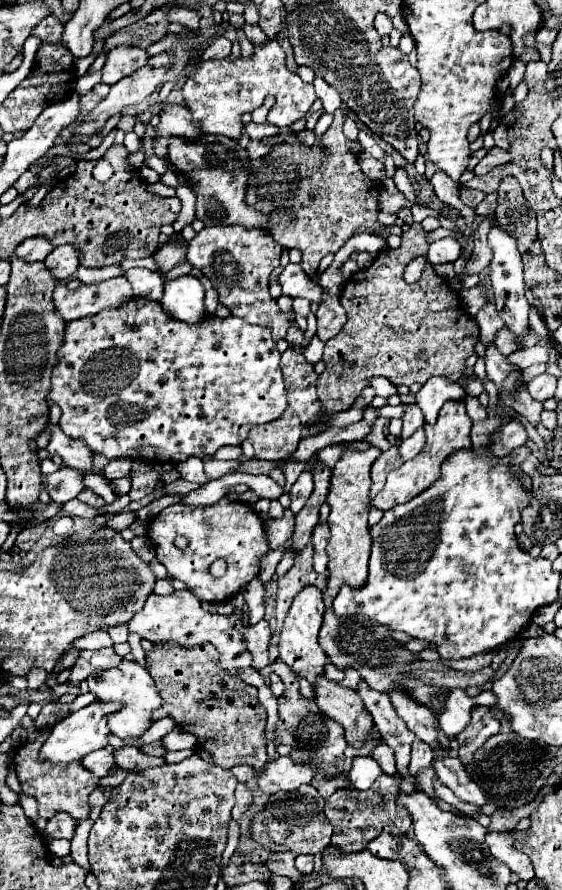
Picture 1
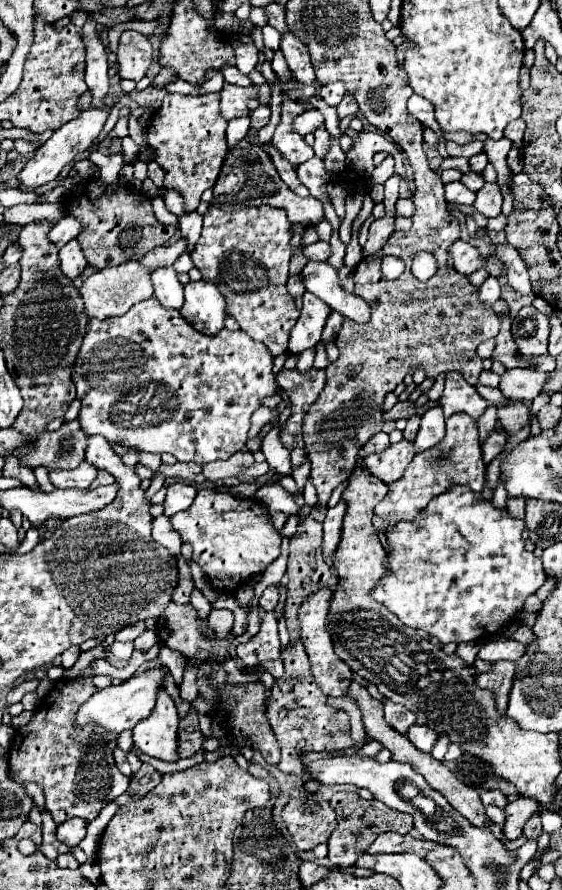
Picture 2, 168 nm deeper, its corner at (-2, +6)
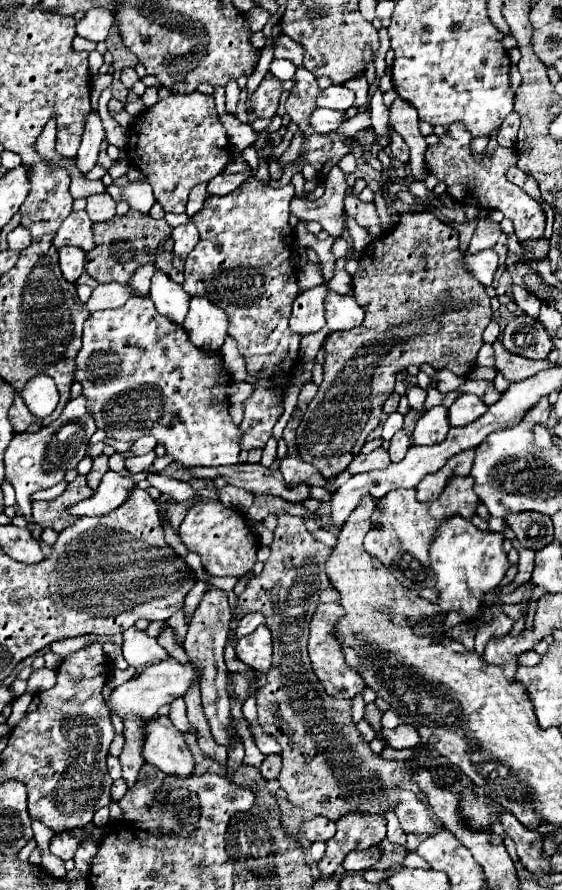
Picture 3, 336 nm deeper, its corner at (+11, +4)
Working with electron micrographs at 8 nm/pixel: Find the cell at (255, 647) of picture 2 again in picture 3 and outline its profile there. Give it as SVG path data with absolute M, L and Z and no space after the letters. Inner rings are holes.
M258 625L250 635L238 639L236 655L256 673L268 673L272 665L272 637L266 625Z

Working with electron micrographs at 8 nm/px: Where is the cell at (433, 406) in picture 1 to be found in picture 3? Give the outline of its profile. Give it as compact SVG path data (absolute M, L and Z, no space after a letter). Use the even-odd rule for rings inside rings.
M464 393L450 407L448 419L450 419L450 425L464 427L464 425L476 421L480 415L484 415L484 411L488 411L488 405L480 397Z

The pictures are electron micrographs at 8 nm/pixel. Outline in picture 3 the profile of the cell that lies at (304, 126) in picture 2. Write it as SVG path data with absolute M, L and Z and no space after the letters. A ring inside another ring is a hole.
M316 109L310 117L312 121L312 127L318 131L318 133L332 133L336 131L344 121L346 121L346 113L342 111L332 111L332 109Z

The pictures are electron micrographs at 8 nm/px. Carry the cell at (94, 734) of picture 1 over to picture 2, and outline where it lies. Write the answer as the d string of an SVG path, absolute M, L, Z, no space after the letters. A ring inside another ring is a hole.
M151 669L151 671L145 671L145 673L135 673L129 681L125 681L121 685L111 685L111 687L99 689L77 711L75 727L101 725L103 729L107 729L111 733L117 733L117 735L123 733L125 729L133 729L137 721L141 721L143 717L147 717L151 713L151 709L155 705L157 689L161 687L161 679L163 679L163 671L161 669Z

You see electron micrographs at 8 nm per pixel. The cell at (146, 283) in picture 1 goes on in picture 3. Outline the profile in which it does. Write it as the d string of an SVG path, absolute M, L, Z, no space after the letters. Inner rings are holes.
M156 269L152 277L150 299L154 301L160 315L168 317L172 323L182 325L188 313L188 299L192 297L182 289L182 285L174 283L164 271Z

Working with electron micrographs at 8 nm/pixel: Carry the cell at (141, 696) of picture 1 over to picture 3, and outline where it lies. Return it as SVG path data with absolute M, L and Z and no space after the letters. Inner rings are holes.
M168 717L146 723L146 739L142 755L146 763L158 767L166 775L190 777L194 773L194 757L182 737L182 733L172 725Z

